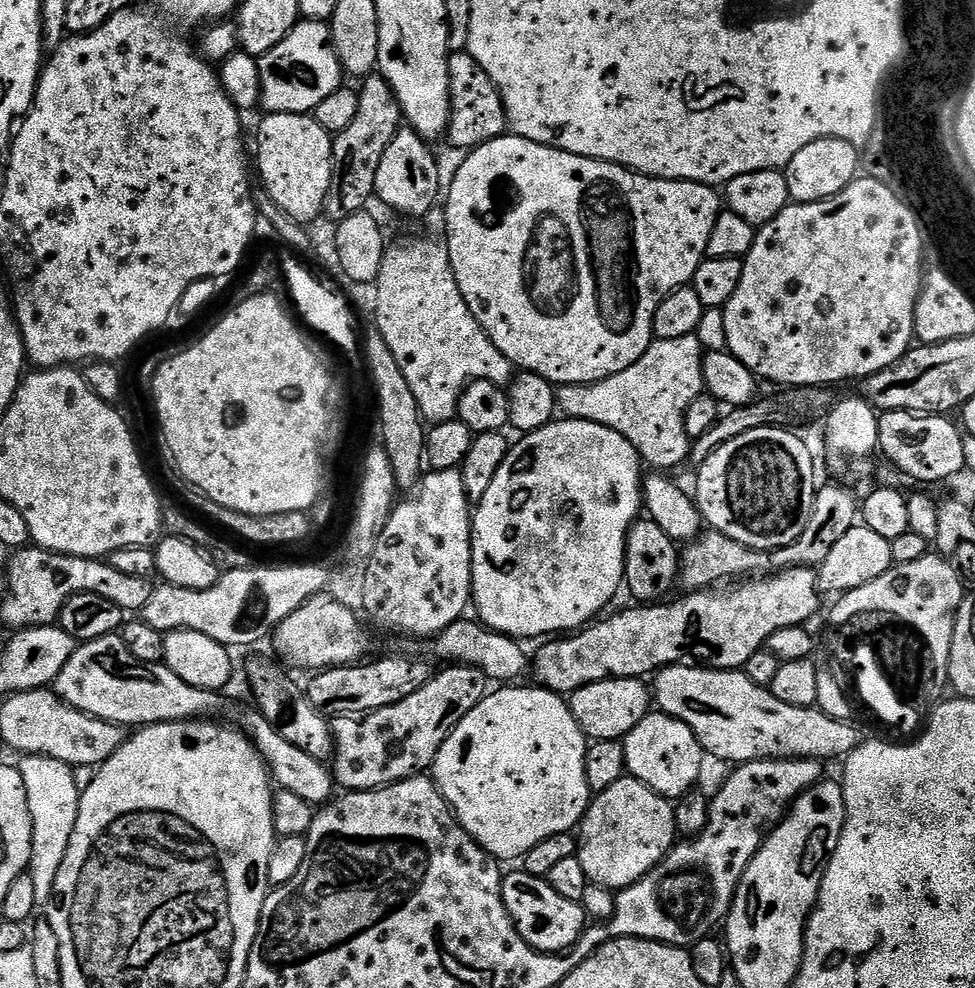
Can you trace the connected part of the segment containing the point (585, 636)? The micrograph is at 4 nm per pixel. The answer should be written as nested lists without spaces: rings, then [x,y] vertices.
[[[786,568],[782,572],[748,578],[728,587],[732,586],[733,588],[728,588],[725,592],[696,590],[688,594],[685,600],[673,599],[671,602],[632,606],[636,608],[616,612],[613,616],[605,615],[563,638],[549,639],[545,643],[549,644],[534,656],[535,683],[539,687],[547,688],[549,692],[571,694],[582,686],[590,686],[603,680],[648,678],[659,669],[673,664],[683,664],[687,660],[709,668],[740,670],[747,665],[750,658],[754,658],[756,652],[767,645],[768,639],[775,632],[790,626],[807,625],[808,619],[819,610],[822,599],[818,591],[817,573],[810,568]]]

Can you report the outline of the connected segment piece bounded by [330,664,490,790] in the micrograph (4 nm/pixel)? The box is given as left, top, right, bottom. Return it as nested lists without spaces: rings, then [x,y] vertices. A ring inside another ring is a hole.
[[[470,664],[448,666],[445,672],[437,671],[422,690],[410,694],[410,698],[402,698],[402,702],[394,702],[394,706],[380,708],[377,712],[364,715],[340,714],[331,723],[335,734],[335,755],[330,767],[335,779],[348,790],[367,790],[382,788],[386,784],[394,784],[398,780],[407,780],[413,773],[420,774],[431,769],[436,763],[436,755],[446,742],[446,738],[482,702],[490,691],[490,677],[483,669],[474,668]]]

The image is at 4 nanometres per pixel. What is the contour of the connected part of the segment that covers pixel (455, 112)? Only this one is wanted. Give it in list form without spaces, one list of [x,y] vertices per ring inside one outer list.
[[[466,50],[453,51],[449,61],[450,80],[452,82],[452,123],[446,133],[456,148],[471,150],[505,135],[509,127],[505,101],[500,96],[500,89],[482,70],[482,66]]]

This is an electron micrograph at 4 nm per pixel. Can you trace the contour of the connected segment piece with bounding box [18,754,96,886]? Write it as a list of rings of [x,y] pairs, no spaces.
[[[28,754],[18,767],[24,778],[28,805],[32,811],[32,862],[30,871],[37,886],[50,886],[58,878],[58,868],[66,858],[70,838],[80,813],[81,786],[87,786],[96,777],[96,768],[82,766],[75,771],[62,760],[47,754]]]

